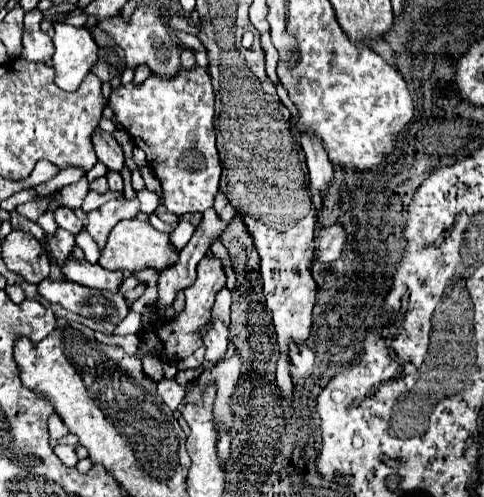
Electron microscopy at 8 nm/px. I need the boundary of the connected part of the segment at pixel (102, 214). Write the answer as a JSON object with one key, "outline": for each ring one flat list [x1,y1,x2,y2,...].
{"outline":[[126,198,108,200,100,208,88,212,88,224,84,230,94,238,94,242,102,252,114,224,118,224,118,220,124,220,124,218,134,218,138,212,140,212,138,200,126,200]]}

